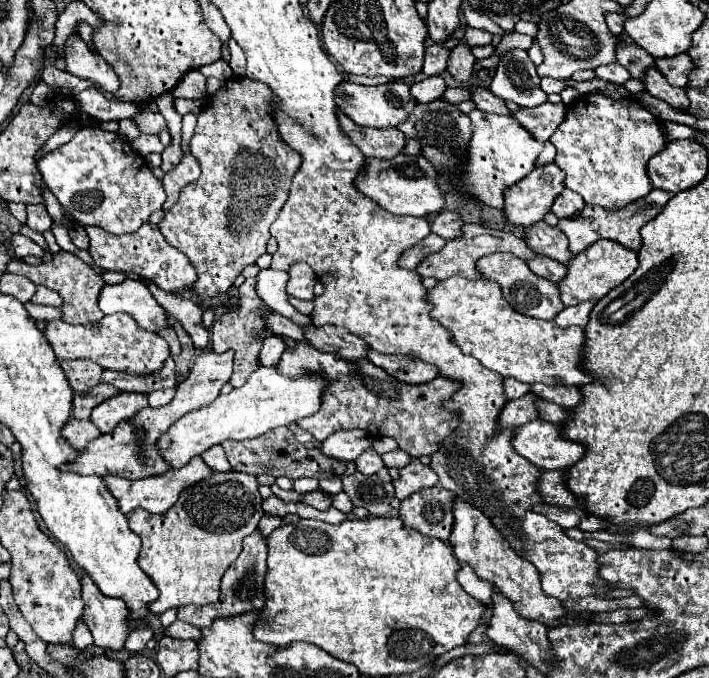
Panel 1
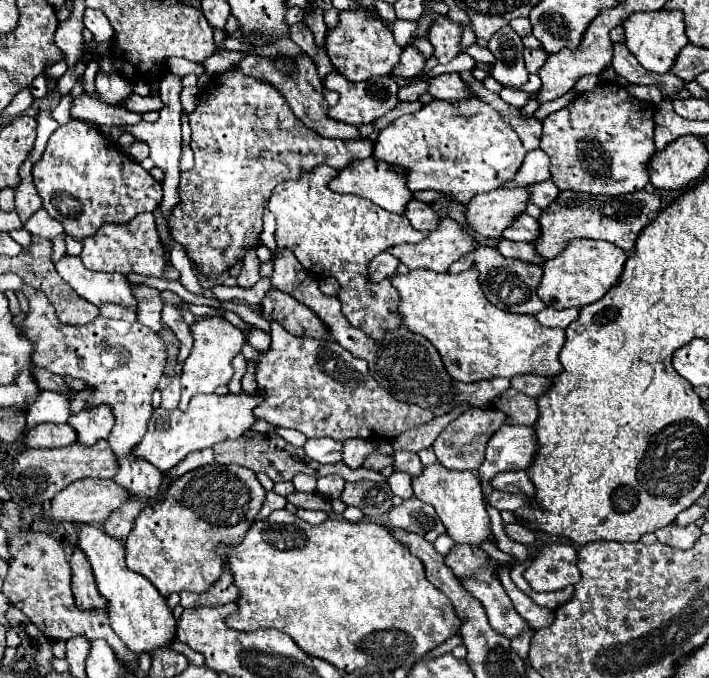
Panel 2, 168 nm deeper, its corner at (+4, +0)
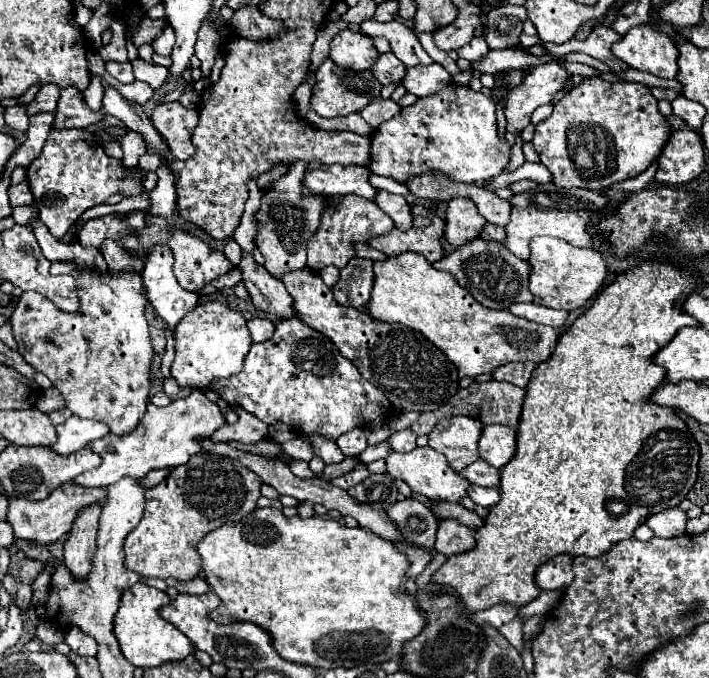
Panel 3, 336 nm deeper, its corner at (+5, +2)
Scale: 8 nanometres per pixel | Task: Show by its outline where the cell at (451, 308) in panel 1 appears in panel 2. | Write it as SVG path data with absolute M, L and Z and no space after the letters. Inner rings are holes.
M414 269L406 275L394 273L388 277L398 291L398 313L412 333L426 337L440 353L446 371L462 383L474 383L492 377L516 375L542 375L554 377L562 365L558 351L566 335L562 329L550 329L536 321L534 315L506 313L486 301L480 285L478 271L466 269L462 273L436 273L428 269Z

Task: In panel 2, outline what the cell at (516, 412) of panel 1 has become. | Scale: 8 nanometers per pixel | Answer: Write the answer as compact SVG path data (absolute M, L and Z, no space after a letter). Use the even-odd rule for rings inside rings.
M468 409L466 413L462 413L462 417L454 419L440 433L440 437L432 443L432 449L438 457L438 461L446 469L476 471L484 461L484 449L486 449L486 443L488 443L490 435L494 435L502 427L504 421L506 421L506 417L502 417L502 413L498 413L496 409Z

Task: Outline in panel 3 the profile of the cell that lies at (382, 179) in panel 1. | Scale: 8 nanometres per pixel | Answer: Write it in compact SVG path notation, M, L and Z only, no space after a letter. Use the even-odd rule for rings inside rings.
M321 165L315 171L307 171L303 183L317 195L347 195L355 193L375 201L379 189L369 183L369 167L341 167Z

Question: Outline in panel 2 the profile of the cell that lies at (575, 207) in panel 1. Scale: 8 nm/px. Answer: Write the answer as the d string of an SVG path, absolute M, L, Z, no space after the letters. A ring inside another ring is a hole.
M548 179L548 181L542 181L542 183L534 183L534 185L530 185L530 201L534 203L534 205L538 205L540 209L544 209L546 205L550 205L550 201L554 201L554 195L558 195L560 193L560 189L556 187L556 185L552 185L552 181Z

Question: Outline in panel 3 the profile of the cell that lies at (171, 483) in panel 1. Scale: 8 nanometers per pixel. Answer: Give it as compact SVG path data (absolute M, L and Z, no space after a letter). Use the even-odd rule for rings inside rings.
M65 483L57 487L47 499L43 501L27 501L27 499L13 499L9 497L9 513L7 521L13 525L15 537L31 539L39 545L49 545L57 541L59 537L67 535L71 531L73 519L89 505L103 505L107 503L107 491L103 487L81 487L75 483Z

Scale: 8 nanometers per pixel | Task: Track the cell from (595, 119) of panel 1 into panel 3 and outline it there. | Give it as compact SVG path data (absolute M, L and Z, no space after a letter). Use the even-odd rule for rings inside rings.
M601 77L585 79L579 87L573 87L567 97L563 97L551 117L541 121L535 127L533 145L539 153L541 163L549 169L553 183L557 187L583 187L593 191L607 191L611 185L625 179L641 175L651 161L663 149L663 143L669 139L669 127L665 117L659 113L657 99L649 93L649 87L643 83L609 83Z

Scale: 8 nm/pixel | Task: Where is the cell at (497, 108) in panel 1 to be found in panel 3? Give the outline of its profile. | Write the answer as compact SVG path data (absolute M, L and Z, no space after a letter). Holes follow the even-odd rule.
M439 63L429 67L407 67L407 75L403 79L405 89L417 97L429 97L449 83L453 83L453 77Z

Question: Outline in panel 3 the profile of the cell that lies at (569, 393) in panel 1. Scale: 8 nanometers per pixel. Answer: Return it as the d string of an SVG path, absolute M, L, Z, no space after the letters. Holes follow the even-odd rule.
M507 363L505 367L497 367L497 371L493 371L493 379L507 381L507 383L513 383L513 385L525 389L535 367L537 367L535 363Z

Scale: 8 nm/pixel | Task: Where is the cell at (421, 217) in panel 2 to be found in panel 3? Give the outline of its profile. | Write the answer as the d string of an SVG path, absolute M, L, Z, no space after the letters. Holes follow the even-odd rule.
M381 191L381 195L377 195L377 205L397 223L399 231L407 231L409 227L413 227L413 215L409 211L409 203L405 197Z

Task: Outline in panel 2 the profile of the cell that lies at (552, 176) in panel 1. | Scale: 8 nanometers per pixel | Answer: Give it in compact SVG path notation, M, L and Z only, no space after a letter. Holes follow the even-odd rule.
M516 187L516 189L494 189L488 193L480 193L472 197L464 207L466 225L474 231L474 235L496 239L502 235L506 225L518 215L524 213L528 203L528 189Z

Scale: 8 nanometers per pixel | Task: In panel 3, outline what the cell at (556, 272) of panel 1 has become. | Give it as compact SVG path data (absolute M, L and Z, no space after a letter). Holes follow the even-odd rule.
M487 223L487 225L483 227L483 231L481 231L481 237L483 237L483 239L493 239L493 241L499 241L499 243L501 243L501 241L505 241L505 229Z

